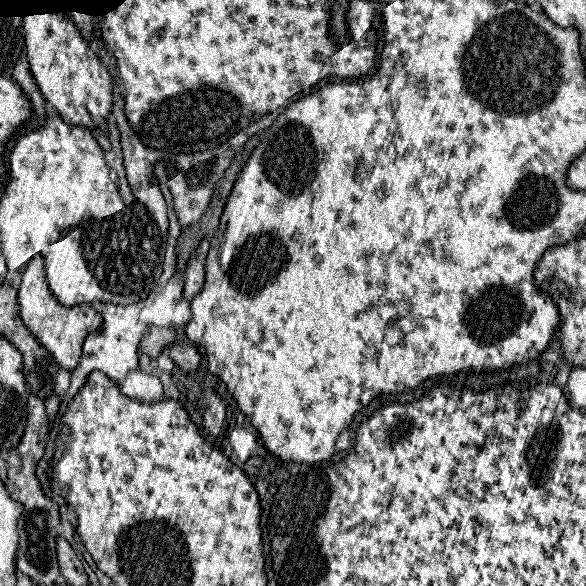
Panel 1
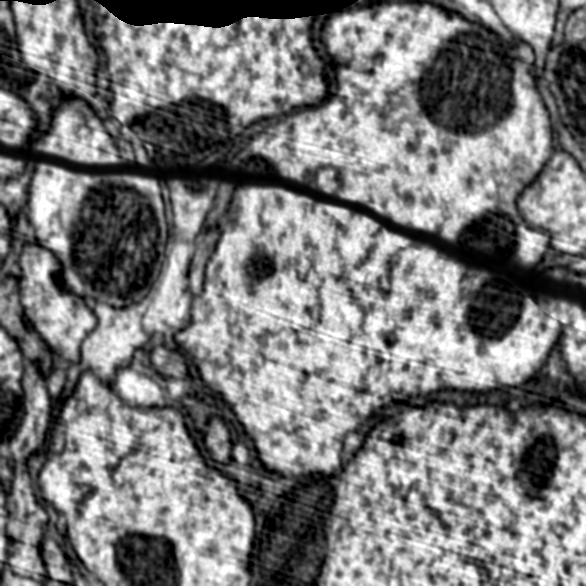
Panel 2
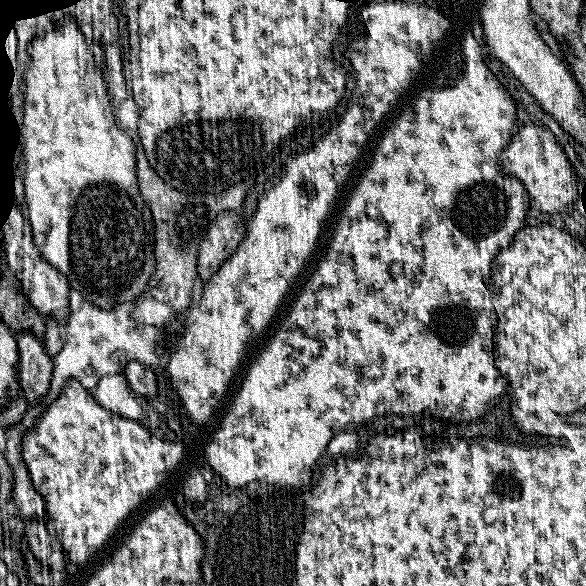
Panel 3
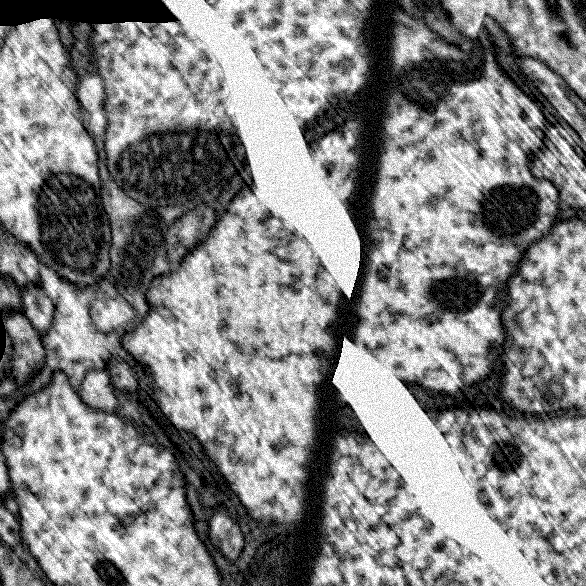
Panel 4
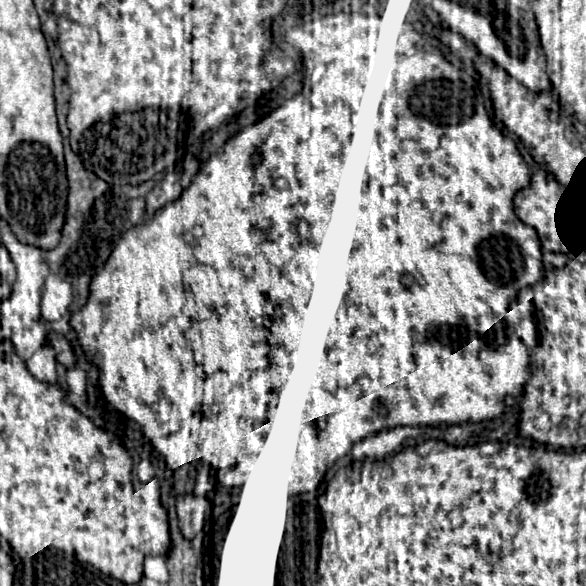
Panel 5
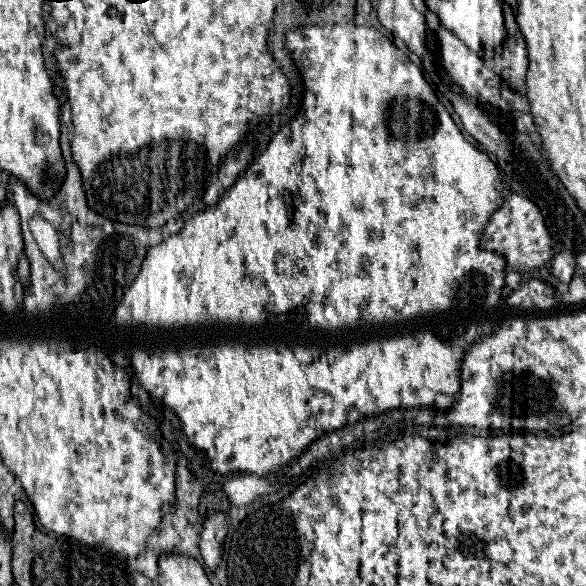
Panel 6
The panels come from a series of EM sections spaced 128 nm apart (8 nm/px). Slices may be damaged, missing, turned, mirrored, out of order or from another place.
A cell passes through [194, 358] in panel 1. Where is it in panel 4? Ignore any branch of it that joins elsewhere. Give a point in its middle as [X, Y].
[123, 377]

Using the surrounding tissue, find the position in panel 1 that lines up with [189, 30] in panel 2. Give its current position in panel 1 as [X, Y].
[195, 26]

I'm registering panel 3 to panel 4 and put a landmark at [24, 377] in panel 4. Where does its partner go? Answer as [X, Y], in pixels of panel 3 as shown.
[33, 373]

